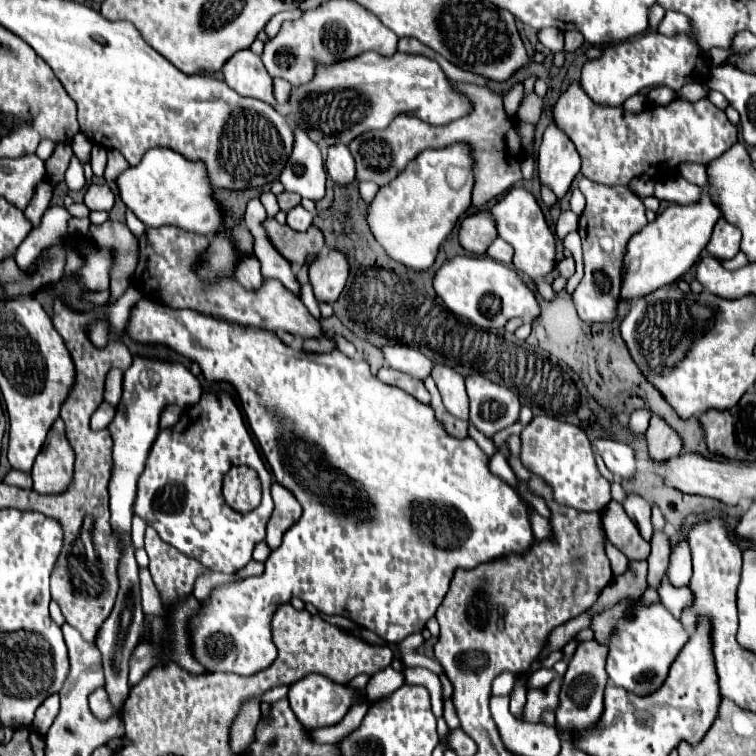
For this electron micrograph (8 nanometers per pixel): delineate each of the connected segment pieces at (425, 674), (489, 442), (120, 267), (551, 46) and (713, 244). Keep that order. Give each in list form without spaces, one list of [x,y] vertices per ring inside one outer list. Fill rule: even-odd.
[[[405,667],[403,669],[405,683],[409,685],[423,685],[429,689],[431,695],[431,705],[433,705],[433,715],[439,719],[443,715],[443,701],[441,701],[441,683],[439,677],[425,669],[425,667]]]
[[[471,425],[471,429],[469,429],[469,431],[471,431],[471,437],[481,445],[481,449],[483,449],[489,457],[491,457],[493,453],[497,453],[497,445],[493,443],[493,439],[489,439],[489,437],[485,437],[483,433],[479,433],[477,429],[473,429],[473,425]]]
[[[105,221],[99,227],[91,225],[89,235],[91,239],[95,239],[93,243],[97,243],[97,247],[111,251],[113,265],[109,271],[111,277],[109,289],[111,289],[111,301],[115,301],[131,285],[131,277],[139,261],[139,243],[127,229],[127,225],[117,221]]]
[[[543,29],[539,31],[539,41],[553,53],[561,51],[563,49],[563,33],[559,29]]]
[[[721,217],[713,227],[713,235],[705,249],[715,259],[723,261],[723,259],[735,257],[739,253],[739,245],[741,245],[741,229],[737,229],[737,225],[729,223]]]

